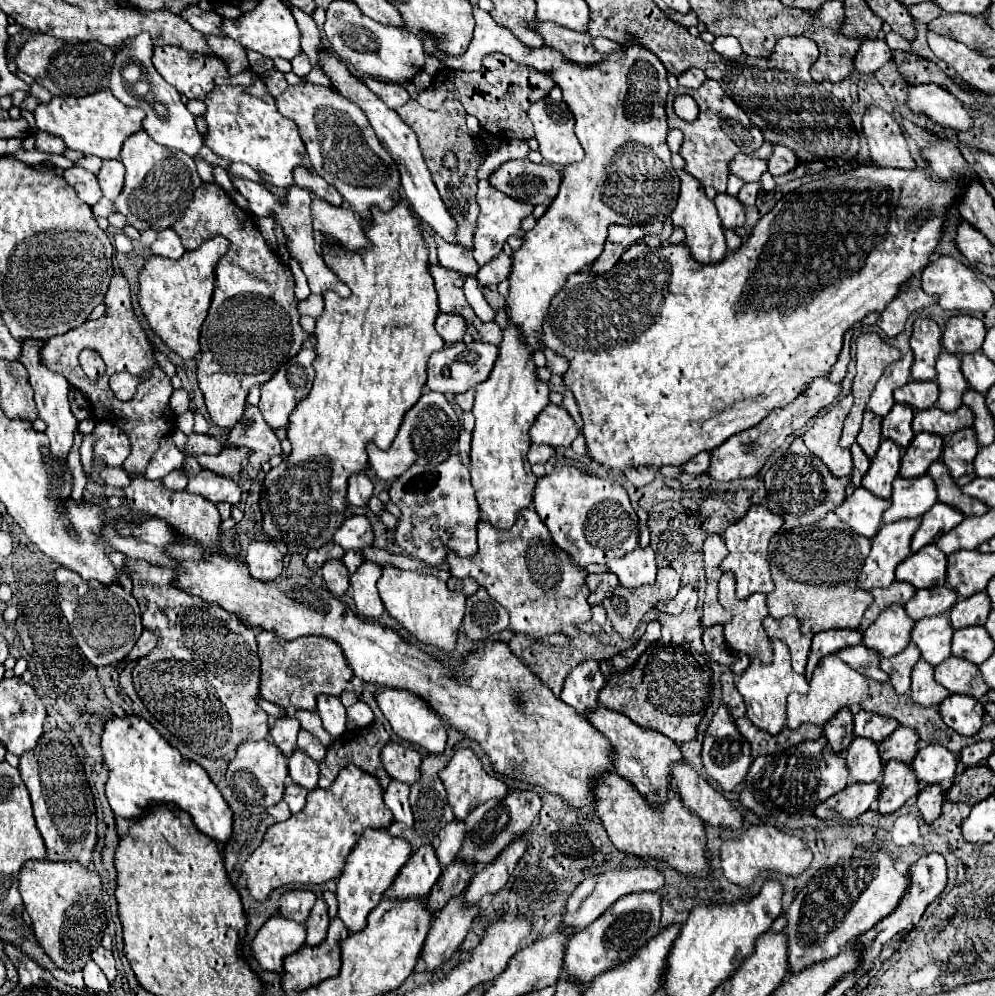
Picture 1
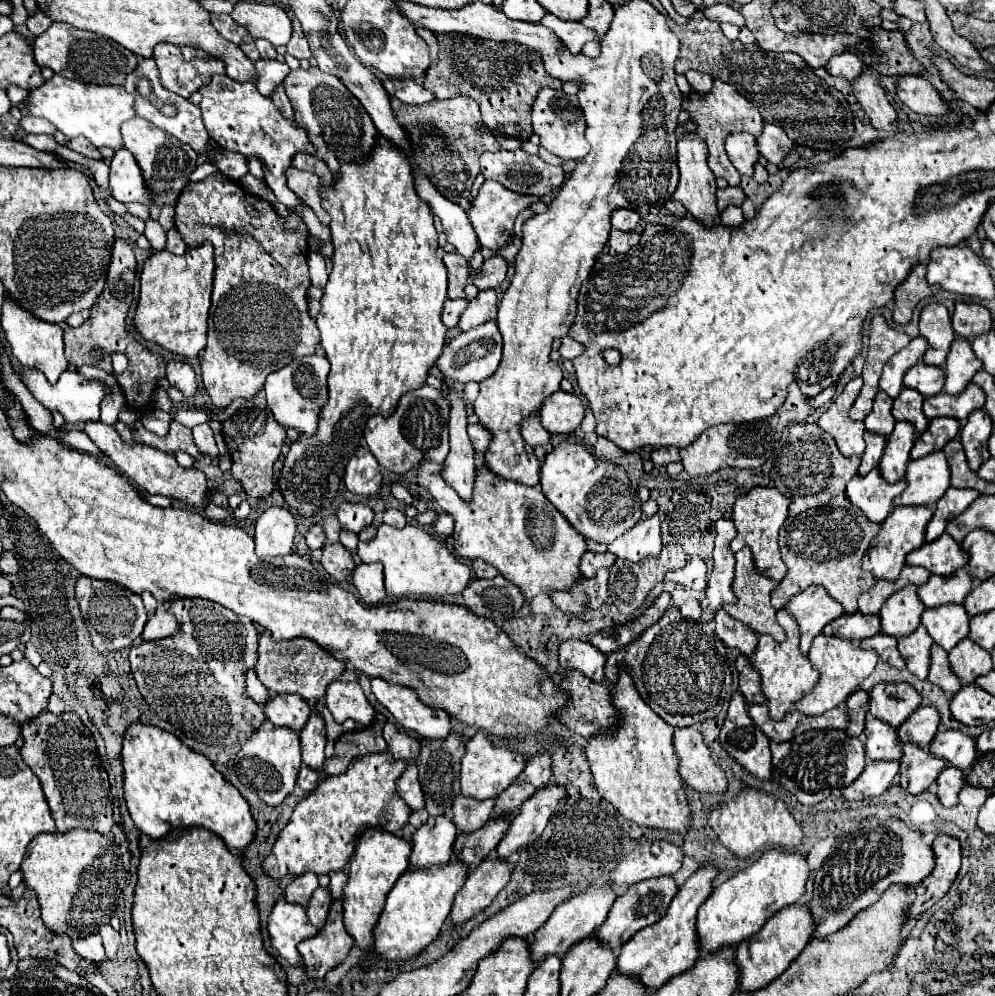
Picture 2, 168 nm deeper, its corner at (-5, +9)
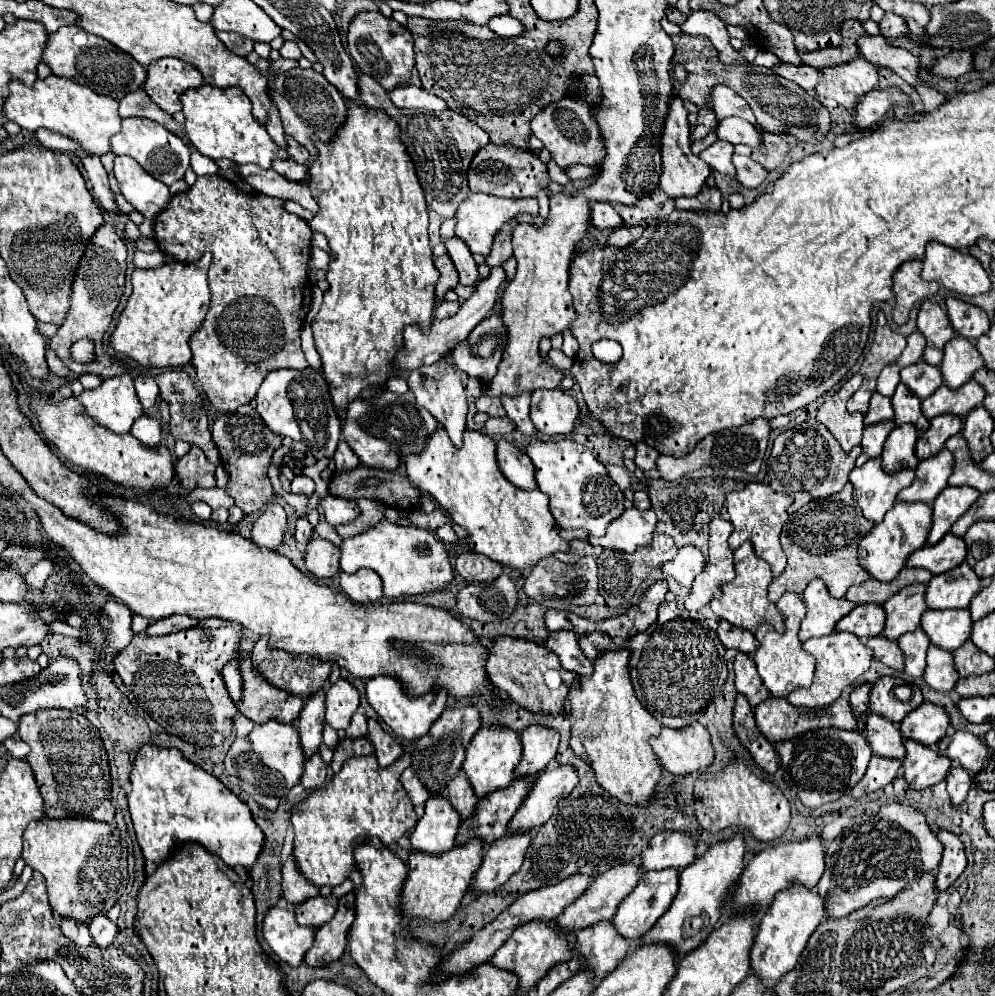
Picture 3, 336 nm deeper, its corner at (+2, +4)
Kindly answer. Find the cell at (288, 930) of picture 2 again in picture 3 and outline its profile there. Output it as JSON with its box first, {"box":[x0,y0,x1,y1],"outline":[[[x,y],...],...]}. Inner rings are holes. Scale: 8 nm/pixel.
{"box":[263,906,315,966],"outline":[[[273,906],[263,920],[263,938],[271,950],[289,966],[301,966],[305,952],[313,944],[315,930],[299,926],[293,910]]]}

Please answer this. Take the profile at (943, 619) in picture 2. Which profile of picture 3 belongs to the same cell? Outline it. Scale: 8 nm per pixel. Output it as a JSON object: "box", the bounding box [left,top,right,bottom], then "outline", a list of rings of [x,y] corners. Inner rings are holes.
{"box":[921,610,971,652],"outline":[[[925,610],[921,616],[921,628],[937,648],[953,652],[971,634],[969,610]]]}

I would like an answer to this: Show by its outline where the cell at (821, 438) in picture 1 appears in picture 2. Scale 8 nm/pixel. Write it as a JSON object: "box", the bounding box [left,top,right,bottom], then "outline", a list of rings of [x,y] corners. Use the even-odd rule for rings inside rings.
{"box":[818,377,864,457],"outline":[[[862,377],[852,379],[844,391],[832,401],[828,411],[822,413],[818,419],[820,429],[830,433],[836,439],[838,451],[846,457],[850,455],[862,455],[864,453],[864,423],[862,421],[852,421],[848,417],[848,411],[852,403],[856,401],[858,393],[862,389]]]}

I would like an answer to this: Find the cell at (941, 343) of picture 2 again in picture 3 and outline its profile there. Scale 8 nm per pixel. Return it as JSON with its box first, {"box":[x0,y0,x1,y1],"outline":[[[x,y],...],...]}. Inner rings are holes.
{"box":[917,302,955,366],"outline":[[[923,302],[917,316],[917,330],[925,336],[927,346],[923,360],[931,366],[939,366],[943,358],[943,346],[955,336],[947,314],[935,302]]]}

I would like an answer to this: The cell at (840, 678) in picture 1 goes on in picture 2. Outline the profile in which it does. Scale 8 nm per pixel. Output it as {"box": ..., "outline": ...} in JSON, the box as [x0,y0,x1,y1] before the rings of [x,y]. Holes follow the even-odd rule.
{"box":[796,635,878,715],"outline":[[[818,635],[812,641],[812,647],[808,651],[808,657],[814,667],[820,671],[820,681],[818,685],[808,691],[802,699],[796,701],[796,709],[802,711],[804,715],[822,715],[838,705],[842,705],[850,693],[854,693],[860,683],[874,671],[878,663],[878,653],[870,649],[860,649],[856,641],[848,641],[842,637],[832,637],[832,635]]]}

